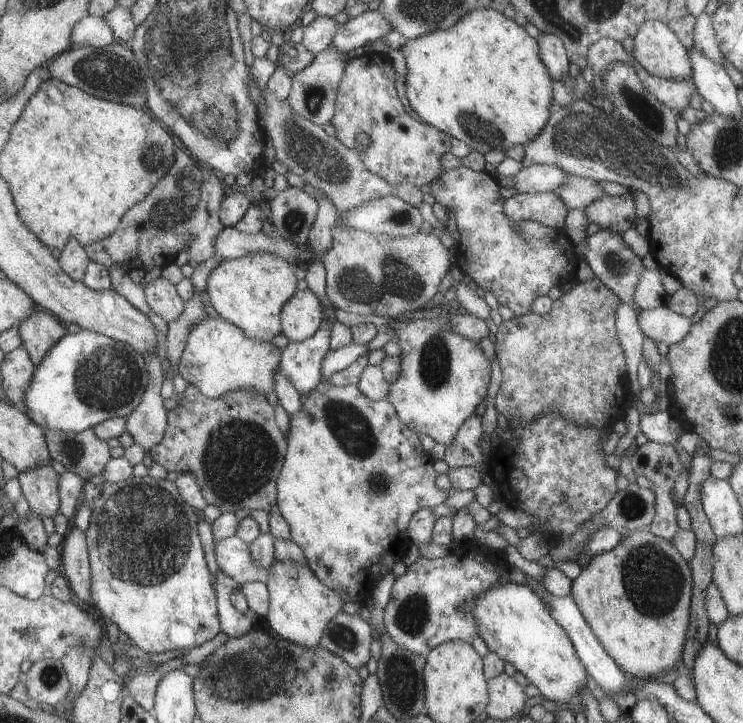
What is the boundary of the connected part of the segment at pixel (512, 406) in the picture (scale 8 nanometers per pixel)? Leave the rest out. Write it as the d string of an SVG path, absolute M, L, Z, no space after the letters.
M594 277L586 282L578 281L572 289L562 293L560 298L553 302L552 309L548 313L536 314L530 311L522 314L522 316L514 316L506 322L496 322L498 332L495 334L495 354L502 370L502 383L495 403L497 414L503 414L508 422L518 422L518 420L534 422L536 418L542 418L542 416L546 416L550 412L556 412L556 414L564 416L566 420L570 420L572 424L576 424L580 428L594 426L598 430L604 430L606 426L611 425L619 428L624 420L626 411L632 408L629 406L626 410L622 410L622 406L626 404L626 398L629 398L629 394L626 394L629 380L626 380L626 356L624 356L622 344L618 340L618 334L616 334L616 310L620 306L620 299L611 287L607 287L602 280Z

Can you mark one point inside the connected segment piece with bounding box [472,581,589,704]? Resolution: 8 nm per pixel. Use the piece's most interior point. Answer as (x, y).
(512, 620)

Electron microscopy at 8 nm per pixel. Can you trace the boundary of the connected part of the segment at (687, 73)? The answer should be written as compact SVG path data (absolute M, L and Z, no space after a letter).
M646 20L634 36L633 54L650 74L660 78L691 78L692 63L679 35L660 20Z

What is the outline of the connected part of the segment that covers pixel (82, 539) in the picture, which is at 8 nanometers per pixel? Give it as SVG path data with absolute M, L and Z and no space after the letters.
M76 526L70 534L64 536L63 542L64 548L60 554L60 560L70 588L84 604L93 604L90 592L91 566L86 534Z

